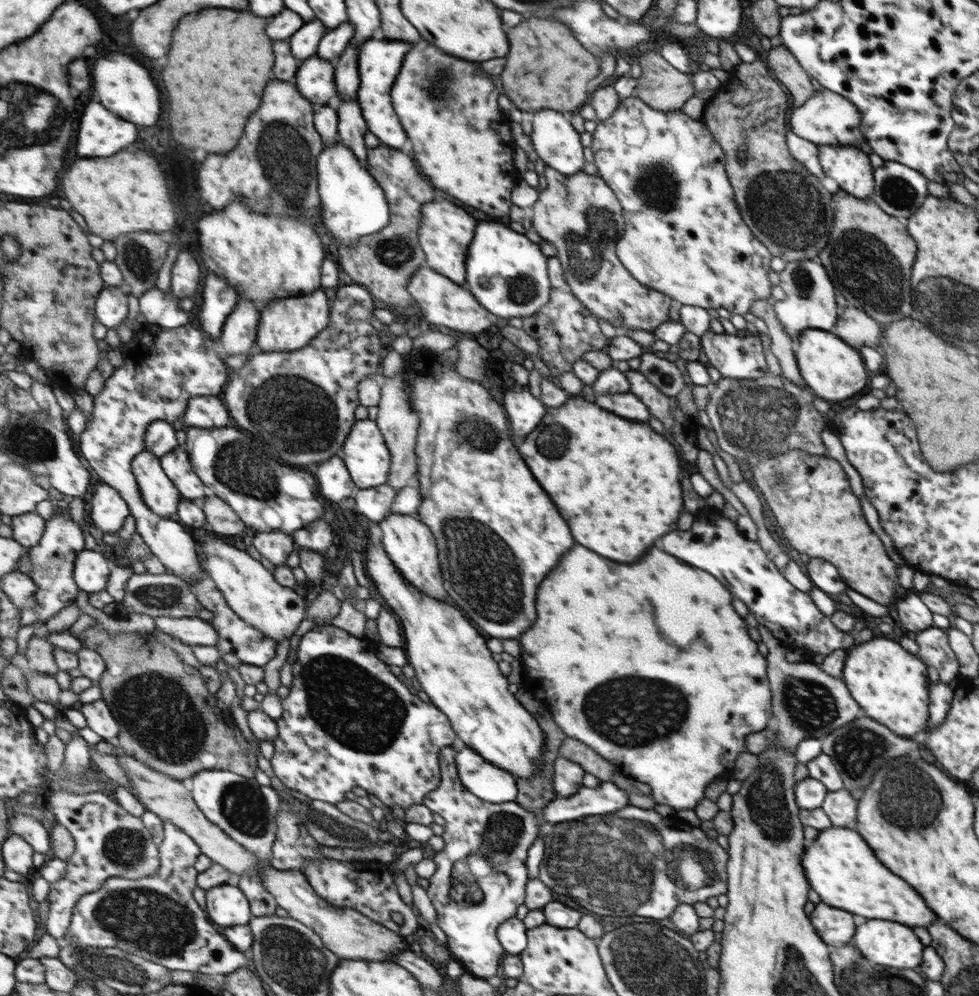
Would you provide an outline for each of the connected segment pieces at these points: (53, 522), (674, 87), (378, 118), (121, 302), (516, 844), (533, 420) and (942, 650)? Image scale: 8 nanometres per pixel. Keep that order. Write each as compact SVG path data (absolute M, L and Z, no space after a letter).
M59 508L55 510L55 516L46 521L46 529L39 544L31 547L30 550L25 560L21 560L21 572L25 572L25 576L31 576L37 582L39 589L35 593L37 596L35 600L39 605L21 609L20 619L22 626L38 624L43 628L49 618L53 618L57 612L72 605L79 596L80 588L74 577L74 568L77 556L85 550L85 534L83 529L79 528L79 524L73 522L69 509L63 508L60 511Z
M646 49L640 54L637 63L641 74L637 78L635 96L649 105L649 108L663 112L679 111L683 102L693 94L689 74L681 74L660 53Z
M367 39L359 45L357 53L357 72L359 74L359 87L357 87L355 100L361 108L361 116L365 120L368 131L379 140L380 144L397 149L403 153L411 154L411 144L405 132L399 126L400 122L391 104L389 89L397 76L399 64L403 54L409 50L405 42L387 42L387 40Z
M107 286L97 297L97 320L107 328L123 324L129 314L129 293L125 287Z
M455 744L441 748L437 754L437 763L440 769L440 783L437 788L428 792L421 804L425 805L431 812L439 814L445 821L443 834L443 850L435 852L432 861L435 863L435 872L428 878L429 885L425 892L431 901L431 906L435 910L436 924L443 930L446 944L447 957L452 957L464 969L464 973L472 978L487 980L495 977L497 964L503 956L503 950L497 940L496 929L504 920L511 919L515 914L515 908L523 904L523 888L527 886L527 876L525 868L525 858L527 849L539 836L539 827L581 820L585 817L598 815L609 815L615 810L622 809L629 805L627 792L618 788L611 781L601 781L597 787L588 788L581 785L575 794L567 798L551 799L539 814L527 812L525 808L513 801L501 803L490 803L479 800L477 796L469 792L461 784L460 776L456 772L454 756L456 755Z
M514 388L502 393L502 403L508 413L509 425L513 429L514 438L523 438L529 434L545 412L545 407L539 399L533 397L528 390Z
M937 627L926 628L915 638L917 642L917 658L925 660L938 674L938 682L947 685L957 674L958 660L949 648L947 631Z

